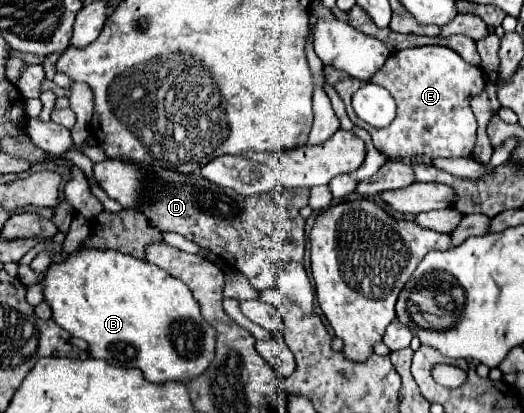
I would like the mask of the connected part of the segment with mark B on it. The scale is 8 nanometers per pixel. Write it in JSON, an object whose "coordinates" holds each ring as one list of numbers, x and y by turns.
{"coordinates":[[78,248,68,260,56,262,46,270,44,298,52,308,56,324,88,342,92,358,108,360,114,366,140,368,154,384,190,382,202,376,216,356,216,330,202,318,198,300,192,296,190,288,166,270,146,260,136,260,130,254]]}

